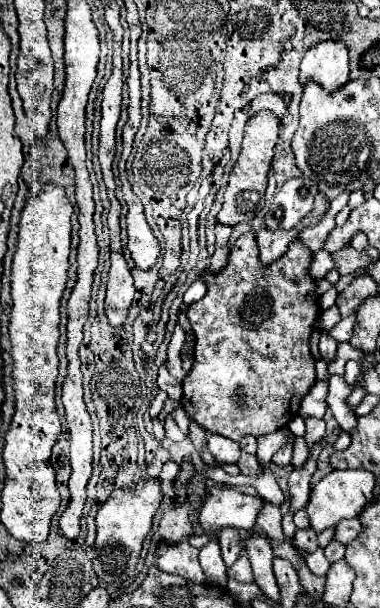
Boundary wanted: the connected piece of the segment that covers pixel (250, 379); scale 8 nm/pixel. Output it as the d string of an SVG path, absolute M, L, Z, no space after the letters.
M247 232L243 236L239 236L231 248L231 254L229 254L229 264L219 272L219 274L211 274L211 272L205 272L205 282L207 282L207 294L189 306L189 312L187 312L187 318L189 318L189 324L195 332L195 362L193 362L193 368L191 372L187 374L187 378L183 380L183 398L181 398L181 404L185 408L185 412L189 414L189 418L193 422L197 422L201 428L205 428L207 432L213 432L213 434L221 434L225 438L231 438L231 440L241 440L243 436L263 436L263 434L269 434L269 432L275 432L279 428L283 428L285 424L289 424L291 418L297 416L299 412L299 404L301 404L301 398L309 392L309 388L313 386L315 382L315 358L311 356L311 350L309 350L309 336L313 332L313 324L319 316L319 304L313 296L313 280L309 278L307 274L307 268L309 268L309 262L311 262L311 252L301 244L301 242L291 242L287 254L283 254L283 258L275 260L275 264L271 266L263 266L259 264L259 258L255 258L255 232Z

